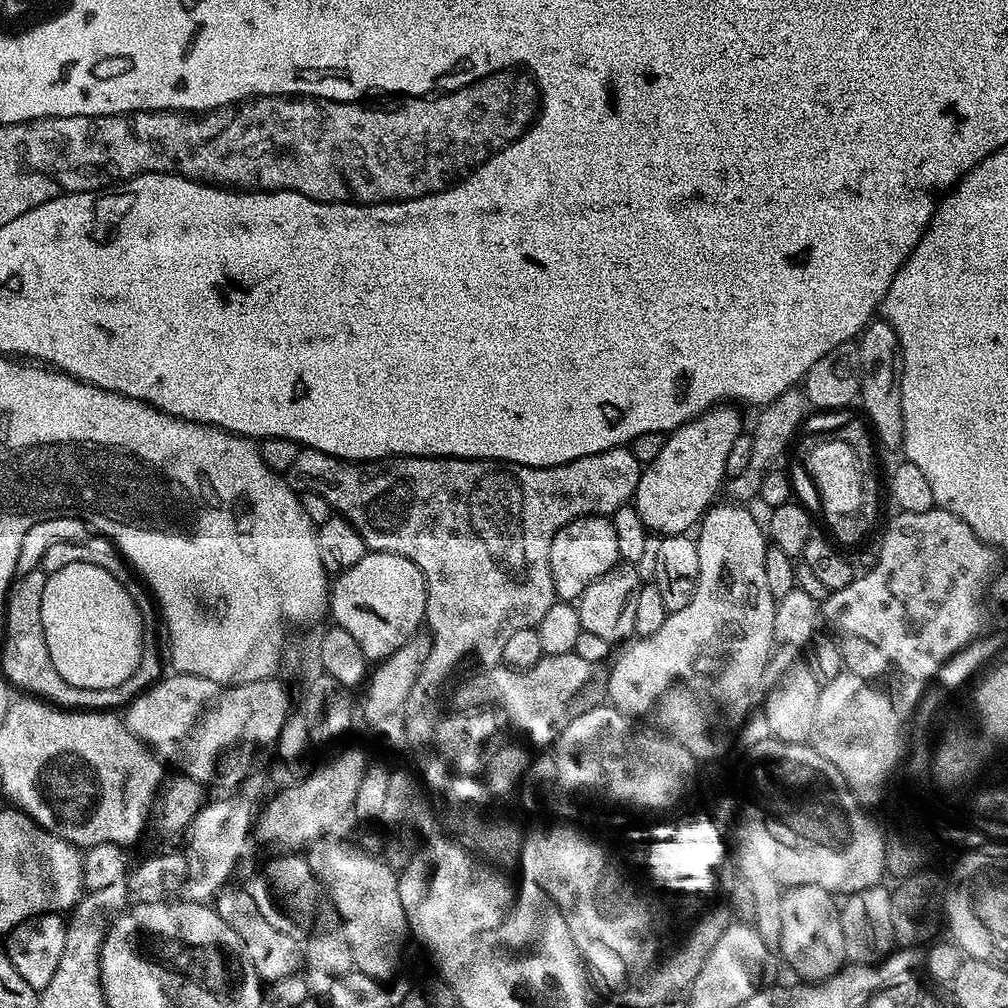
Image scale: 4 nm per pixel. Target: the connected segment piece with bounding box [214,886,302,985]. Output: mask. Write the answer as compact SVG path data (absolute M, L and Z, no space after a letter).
M225 887L215 895L214 907L218 918L222 918L222 922L226 922L230 930L234 930L234 934L238 934L238 942L242 946L246 962L250 962L254 974L265 985L278 982L278 978L290 978L301 971L301 941L290 934L282 934L282 930L277 930L275 926L270 926L270 922L262 918L247 887Z

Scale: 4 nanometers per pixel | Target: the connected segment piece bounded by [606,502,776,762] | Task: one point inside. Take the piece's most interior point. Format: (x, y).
(693, 679)

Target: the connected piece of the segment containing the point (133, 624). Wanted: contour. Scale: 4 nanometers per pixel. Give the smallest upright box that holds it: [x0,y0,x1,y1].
[42,562,144,690]

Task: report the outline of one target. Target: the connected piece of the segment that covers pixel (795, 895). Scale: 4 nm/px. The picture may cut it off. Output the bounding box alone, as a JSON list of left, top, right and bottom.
[778,886,846,982]

